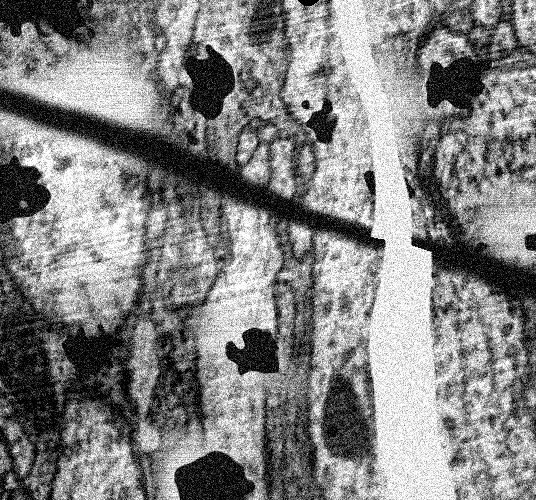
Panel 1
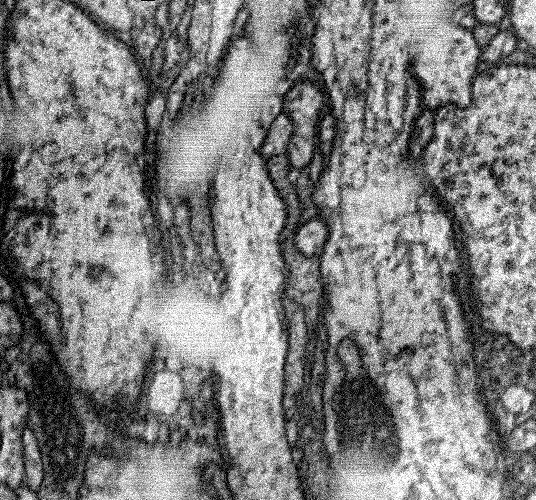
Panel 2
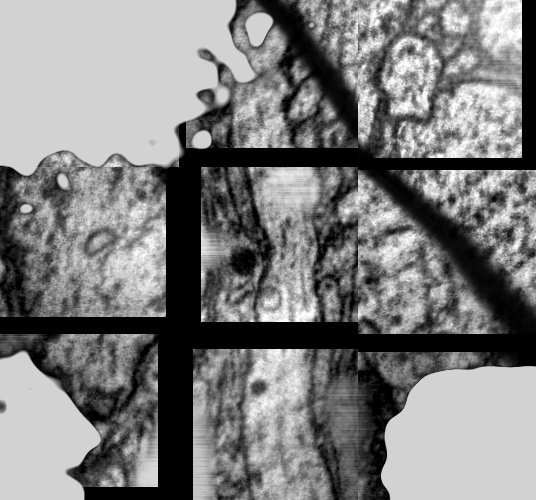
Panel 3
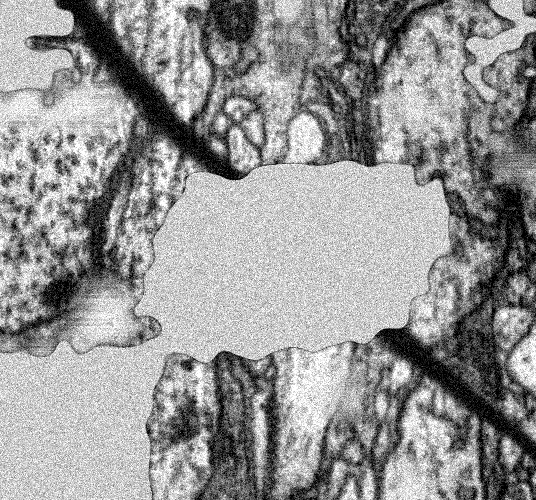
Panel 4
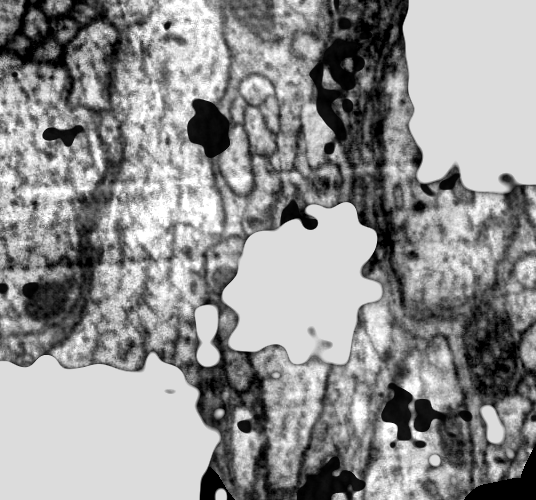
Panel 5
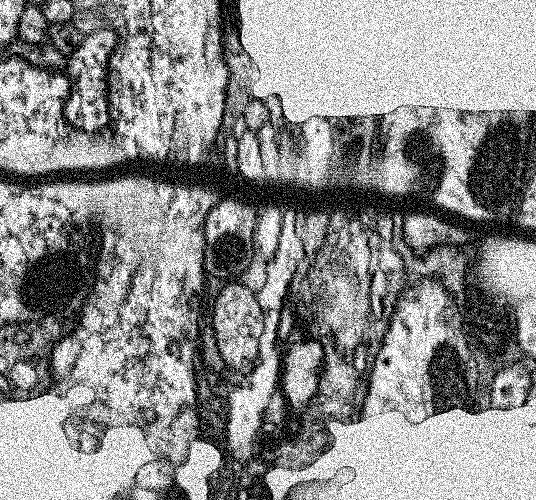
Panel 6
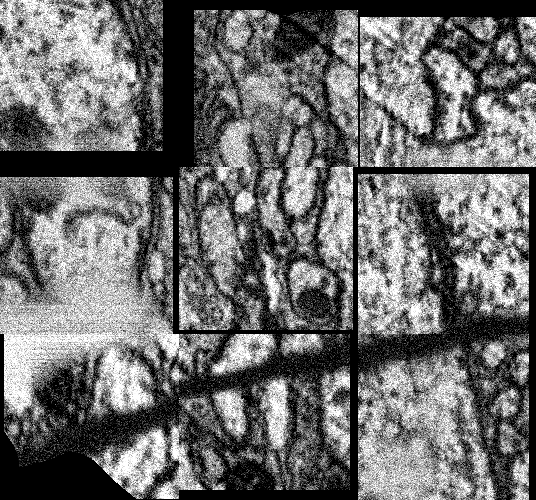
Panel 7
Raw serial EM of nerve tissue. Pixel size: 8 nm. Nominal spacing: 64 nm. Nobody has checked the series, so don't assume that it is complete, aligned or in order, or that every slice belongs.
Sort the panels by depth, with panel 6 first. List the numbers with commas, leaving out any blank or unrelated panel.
6, 7, 5, 4, 1, 2, 3

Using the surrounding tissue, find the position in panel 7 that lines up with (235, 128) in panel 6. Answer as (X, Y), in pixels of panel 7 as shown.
(317, 123)

